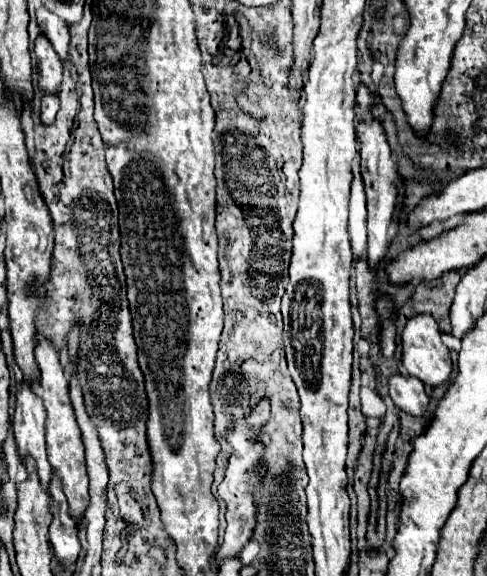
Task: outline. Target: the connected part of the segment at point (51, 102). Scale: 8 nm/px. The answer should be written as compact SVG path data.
M56 95L54 97L42 97L42 107L40 107L42 125L52 125L54 123L58 107L60 107L60 101L58 101Z

